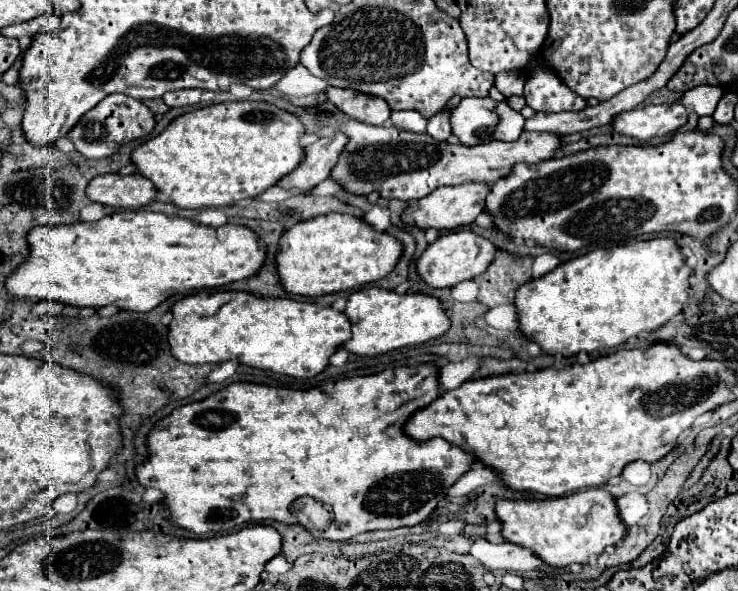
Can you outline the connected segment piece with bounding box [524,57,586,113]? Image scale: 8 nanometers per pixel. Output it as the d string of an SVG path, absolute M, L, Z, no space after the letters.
M536 57L528 63L532 69L530 79L524 87L524 99L534 111L580 111L586 107L586 101L572 93L554 73L548 73Z

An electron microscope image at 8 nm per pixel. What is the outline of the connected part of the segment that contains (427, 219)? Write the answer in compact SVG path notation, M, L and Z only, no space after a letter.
M472 181L472 183L462 183L454 187L440 187L432 191L428 197L420 201L412 201L410 207L404 211L404 221L410 225L418 225L422 229L438 227L440 231L454 231L456 227L466 227L470 225L480 213L486 211L486 197L490 193L488 183Z

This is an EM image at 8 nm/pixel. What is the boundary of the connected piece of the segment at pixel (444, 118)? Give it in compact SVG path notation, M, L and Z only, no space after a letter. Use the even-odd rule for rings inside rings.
M456 95L448 101L448 105L442 109L442 111L438 111L434 117L430 117L428 119L428 129L426 129L426 133L428 135L432 135L434 139L438 139L438 141L446 141L448 137L450 137L450 109L452 107L456 107L458 103L461 101L461 97Z

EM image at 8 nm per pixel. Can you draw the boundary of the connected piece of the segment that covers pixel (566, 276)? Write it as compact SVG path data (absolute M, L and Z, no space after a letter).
M654 237L648 241L636 241L632 245L620 245L612 249L596 249L576 259L558 265L554 271L524 283L516 291L516 307L520 317L520 331L530 335L546 353L572 357L580 351L598 351L604 347L624 345L630 337L642 331L654 331L668 323L674 315L682 313L690 295L690 275L694 271L686 265L686 257L672 237Z

